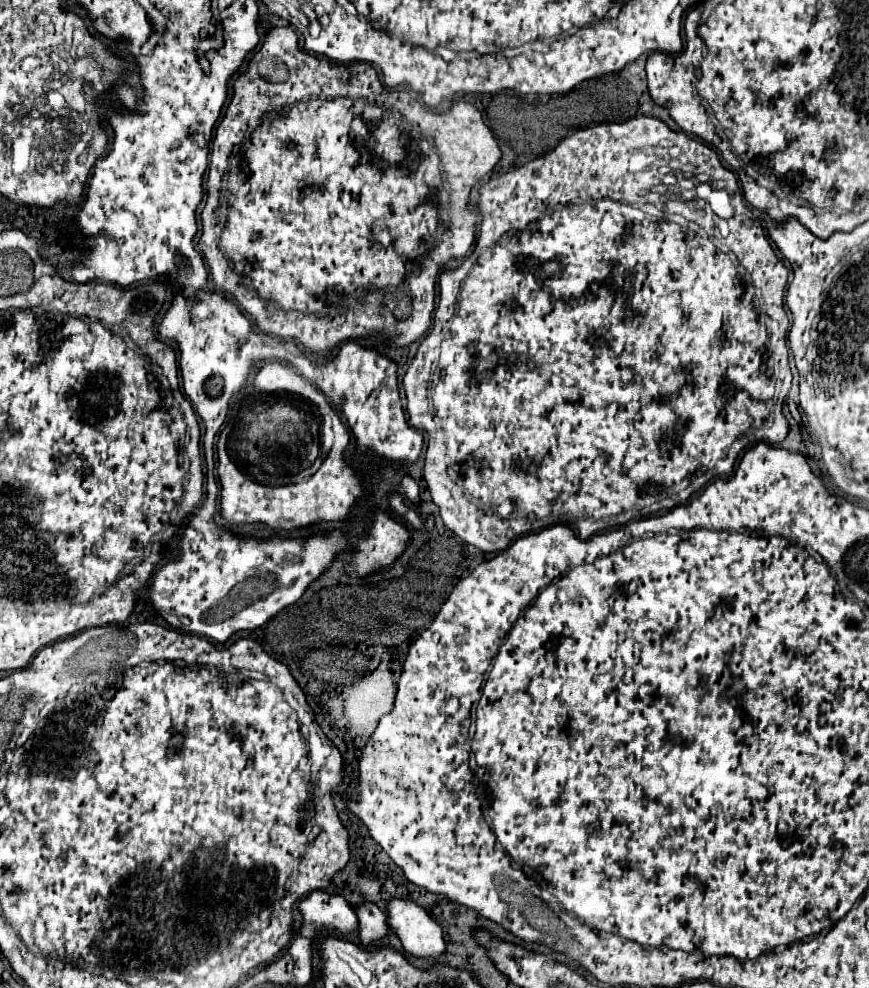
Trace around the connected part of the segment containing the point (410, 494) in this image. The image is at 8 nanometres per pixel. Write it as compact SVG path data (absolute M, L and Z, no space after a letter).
M406 475L404 479L402 479L402 485L400 485L400 489L402 489L402 493L410 499L410 501L414 501L414 503L418 503L418 485Z

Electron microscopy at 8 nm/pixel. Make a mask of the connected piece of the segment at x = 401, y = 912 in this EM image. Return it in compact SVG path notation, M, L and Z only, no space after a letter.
M392 899L388 903L388 925L400 937L406 953L438 961L446 953L440 925L416 903Z

